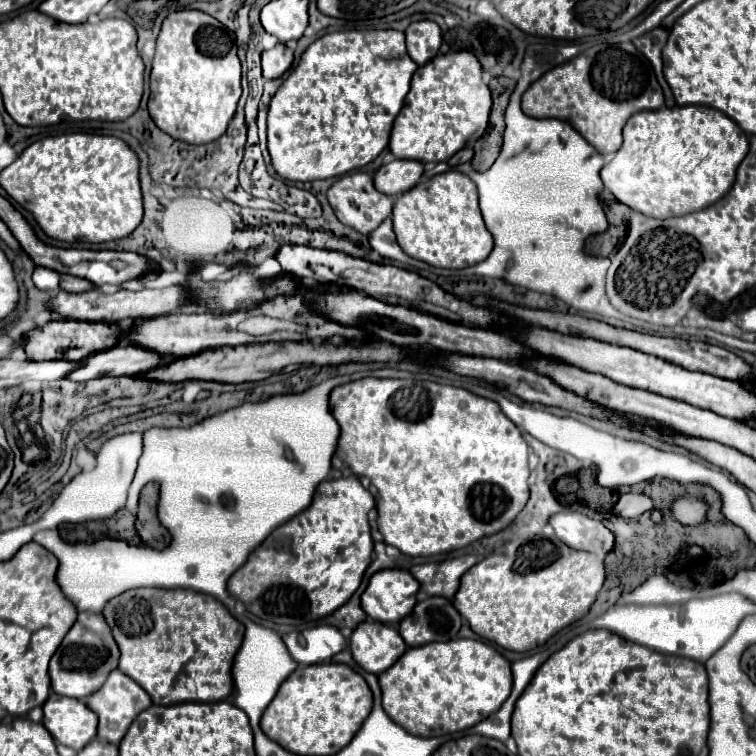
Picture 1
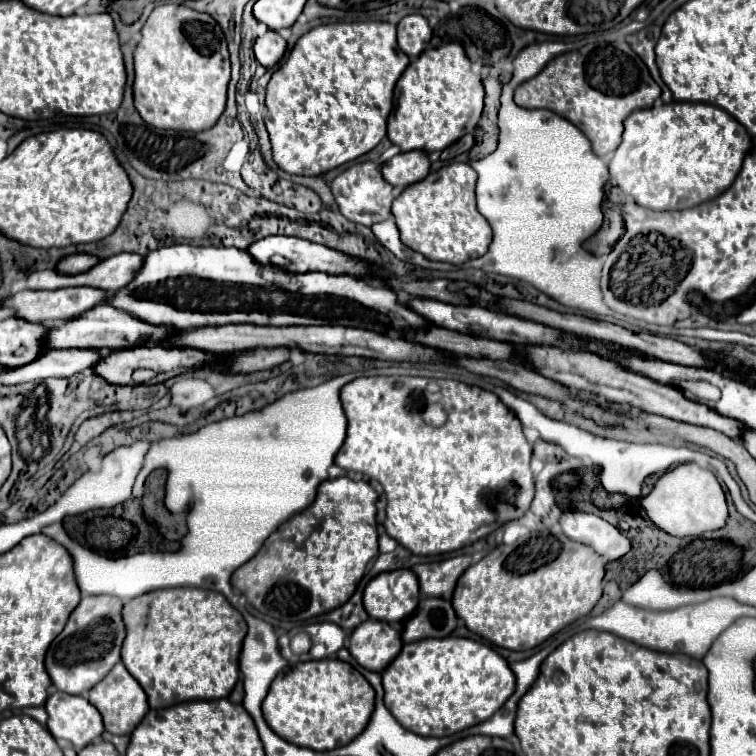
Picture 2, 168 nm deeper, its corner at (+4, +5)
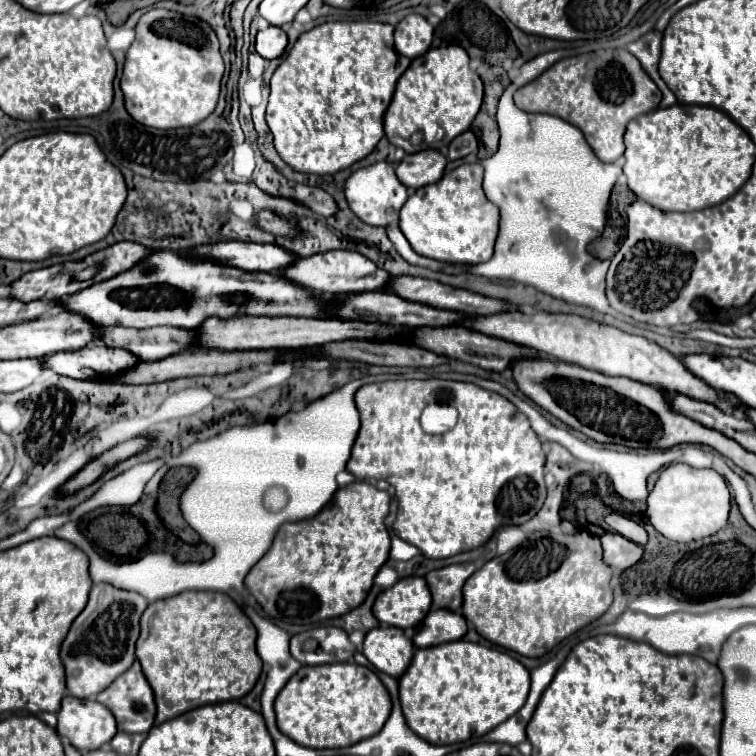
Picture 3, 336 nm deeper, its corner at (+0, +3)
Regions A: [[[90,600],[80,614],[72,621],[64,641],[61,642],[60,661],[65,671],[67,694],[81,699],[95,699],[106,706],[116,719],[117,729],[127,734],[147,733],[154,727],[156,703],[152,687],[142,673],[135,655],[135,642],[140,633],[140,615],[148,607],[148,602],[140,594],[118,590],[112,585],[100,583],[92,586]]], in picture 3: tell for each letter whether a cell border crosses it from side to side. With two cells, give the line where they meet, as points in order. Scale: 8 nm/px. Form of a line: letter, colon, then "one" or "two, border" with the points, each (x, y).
A: two, border (136, 661), (120, 673), (94, 698)

